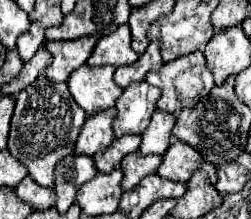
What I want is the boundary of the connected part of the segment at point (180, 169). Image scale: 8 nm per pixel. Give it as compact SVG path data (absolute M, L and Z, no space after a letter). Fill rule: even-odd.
M173 142L169 146L169 150L165 152L157 174L167 180L189 182L189 178L195 170L207 170L209 182L211 184L217 182L217 172L215 172L213 164L209 164L209 168L207 168L203 156L199 156L199 152L195 152L195 148L191 148L189 144L183 144L183 142Z

